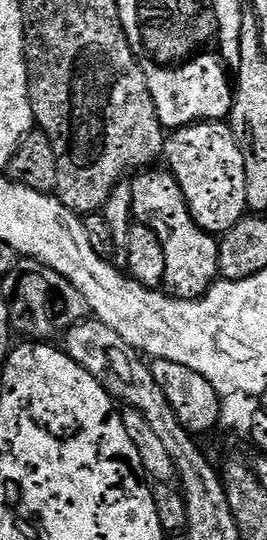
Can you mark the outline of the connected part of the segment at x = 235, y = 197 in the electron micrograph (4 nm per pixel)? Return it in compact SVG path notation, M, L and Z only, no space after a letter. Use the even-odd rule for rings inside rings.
M202 122L178 128L166 139L163 157L185 195L193 220L205 232L224 234L247 215L247 174L232 128L225 122Z

